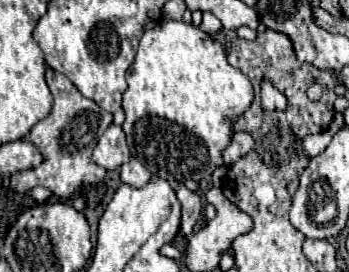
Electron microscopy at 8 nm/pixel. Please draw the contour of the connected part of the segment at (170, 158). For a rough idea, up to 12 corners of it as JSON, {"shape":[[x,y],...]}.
{"shape":[[184,21],[146,31],[126,73],[132,157],[168,183],[224,167],[254,99]]}

